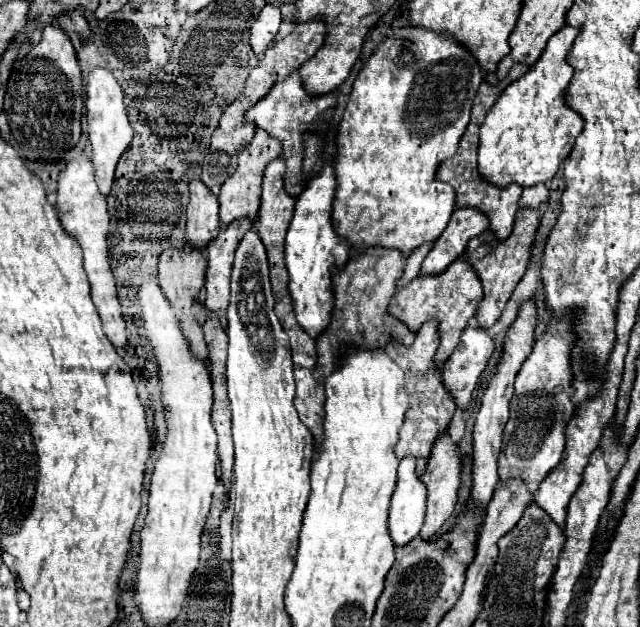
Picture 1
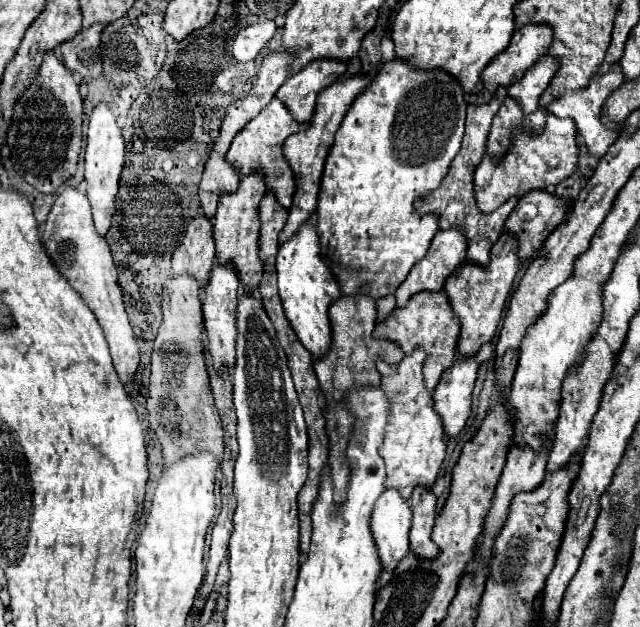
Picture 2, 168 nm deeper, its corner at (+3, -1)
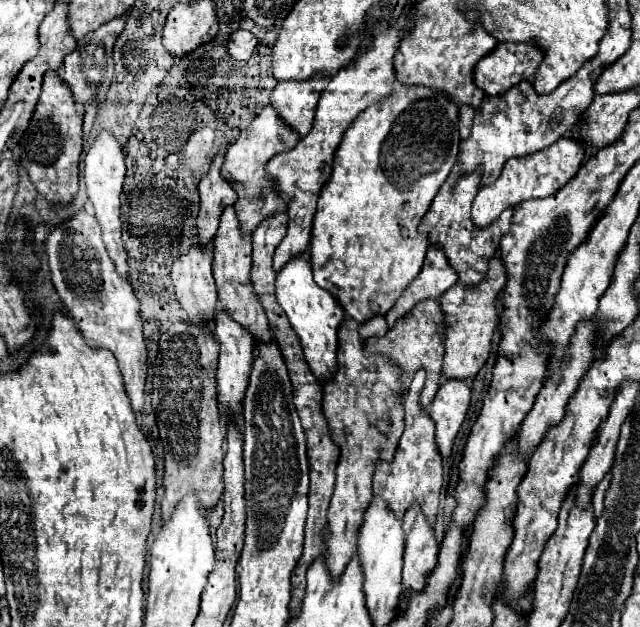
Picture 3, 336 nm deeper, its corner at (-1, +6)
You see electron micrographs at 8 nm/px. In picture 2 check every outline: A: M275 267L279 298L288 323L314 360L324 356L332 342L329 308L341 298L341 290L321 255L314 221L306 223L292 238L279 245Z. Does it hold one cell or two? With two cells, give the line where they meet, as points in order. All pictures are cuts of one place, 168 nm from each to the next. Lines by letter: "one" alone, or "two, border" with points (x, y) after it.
A: one

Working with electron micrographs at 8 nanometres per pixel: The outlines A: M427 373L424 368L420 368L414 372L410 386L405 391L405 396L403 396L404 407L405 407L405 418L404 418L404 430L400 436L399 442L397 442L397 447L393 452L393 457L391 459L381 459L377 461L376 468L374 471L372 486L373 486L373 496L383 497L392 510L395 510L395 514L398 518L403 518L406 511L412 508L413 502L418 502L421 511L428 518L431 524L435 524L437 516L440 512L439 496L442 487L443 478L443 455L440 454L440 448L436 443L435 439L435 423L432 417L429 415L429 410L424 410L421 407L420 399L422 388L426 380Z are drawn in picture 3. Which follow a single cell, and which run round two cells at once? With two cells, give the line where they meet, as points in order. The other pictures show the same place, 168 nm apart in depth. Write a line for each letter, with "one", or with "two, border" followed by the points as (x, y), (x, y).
A: one

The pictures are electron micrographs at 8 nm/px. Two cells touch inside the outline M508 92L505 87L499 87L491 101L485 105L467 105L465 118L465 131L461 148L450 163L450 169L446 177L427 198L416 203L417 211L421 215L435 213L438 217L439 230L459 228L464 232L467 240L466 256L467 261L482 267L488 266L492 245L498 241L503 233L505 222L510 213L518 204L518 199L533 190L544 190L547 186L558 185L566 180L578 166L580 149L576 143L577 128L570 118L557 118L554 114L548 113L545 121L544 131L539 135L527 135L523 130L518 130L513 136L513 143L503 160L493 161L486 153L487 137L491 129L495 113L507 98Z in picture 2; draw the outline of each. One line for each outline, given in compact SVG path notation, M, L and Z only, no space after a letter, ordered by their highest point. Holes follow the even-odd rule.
M499 87L488 104L480 106L467 105L465 131L458 154L450 163L450 169L442 183L440 183L440 187L431 192L431 195L427 196L427 198L421 199L421 201L416 203L417 211L421 215L425 215L425 213L435 213L437 215L439 230L459 228L461 232L464 232L467 240L465 258L471 264L482 267L488 266L492 245L498 241L498 238L503 233L505 222L512 210L516 208L519 199L510 198L507 202L501 204L500 208L496 209L495 212L483 214L478 205L476 205L476 199L474 198L473 174L486 153L487 137L494 115L503 104L505 98L507 98L507 95L507 89Z
M548 113L544 131L539 135L527 135L518 130L503 160L493 161L488 153L473 174L476 205L483 214L491 214L510 198L522 198L533 190L544 190L566 180L578 166L580 149L576 143L577 128L570 118L557 118Z

